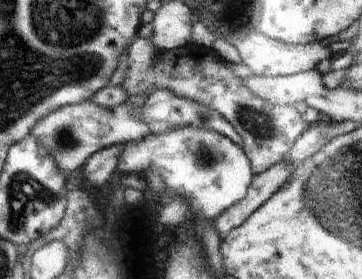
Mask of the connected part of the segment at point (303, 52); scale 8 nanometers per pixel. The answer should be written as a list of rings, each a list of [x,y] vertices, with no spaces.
[[[248,30],[246,35],[231,35],[227,38],[231,40],[243,60],[254,75],[265,77],[275,77],[282,75],[293,75],[299,72],[311,71],[317,67],[319,62],[324,59],[331,59],[335,54],[329,46],[324,46],[320,41],[309,45],[291,45],[280,42],[279,40],[267,37],[265,34]]]

